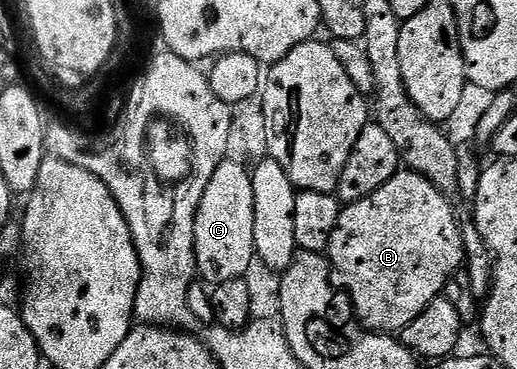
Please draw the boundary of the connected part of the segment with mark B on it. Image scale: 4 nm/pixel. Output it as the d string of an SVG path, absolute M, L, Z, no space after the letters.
M399 171L395 177L388 179L388 183L384 183L384 187L380 187L380 191L368 195L368 199L349 202L339 212L338 222L332 231L328 260L331 270L336 274L337 280L340 282L341 288L343 285L347 289L343 290L348 294L351 303L354 304L354 314L361 321L362 328L369 329L375 333L397 334L404 327L408 327L408 323L412 323L412 319L416 319L416 315L420 315L420 311L424 311L424 307L428 307L428 303L432 303L437 297L445 294L447 283L463 268L466 260L466 248L464 247L464 239L462 238L460 217L454 214L454 209L450 206L450 201L451 198L436 188L424 175L409 171Z

